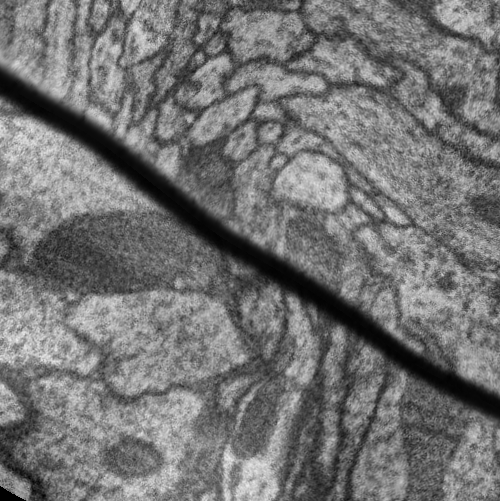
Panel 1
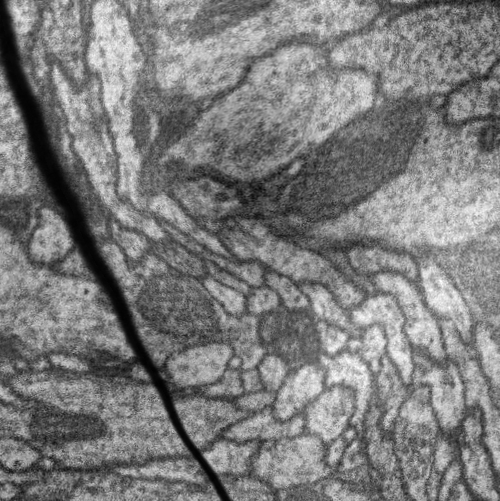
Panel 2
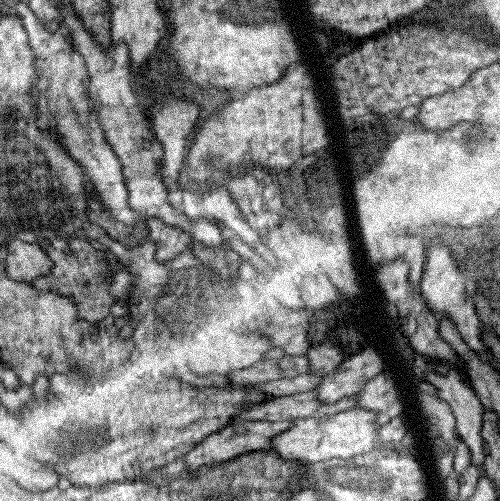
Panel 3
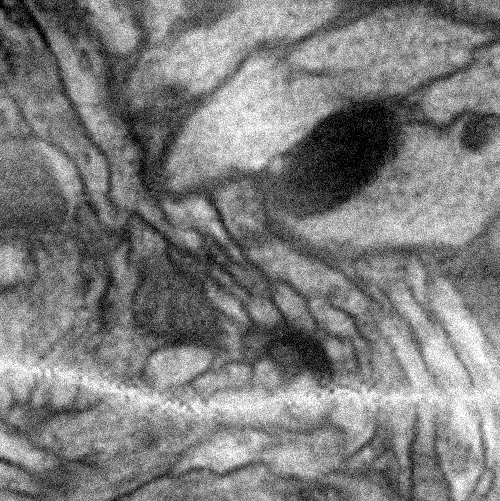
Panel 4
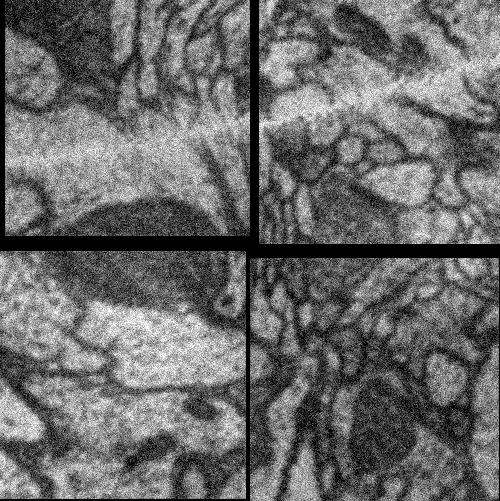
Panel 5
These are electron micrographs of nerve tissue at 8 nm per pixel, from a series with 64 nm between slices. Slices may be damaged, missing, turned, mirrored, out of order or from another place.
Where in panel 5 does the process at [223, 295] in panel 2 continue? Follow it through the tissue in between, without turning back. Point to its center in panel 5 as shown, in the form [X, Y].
[305, 220]

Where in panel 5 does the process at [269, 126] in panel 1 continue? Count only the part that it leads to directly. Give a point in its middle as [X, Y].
[349, 149]

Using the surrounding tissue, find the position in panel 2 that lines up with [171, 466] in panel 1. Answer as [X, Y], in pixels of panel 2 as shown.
[190, 24]

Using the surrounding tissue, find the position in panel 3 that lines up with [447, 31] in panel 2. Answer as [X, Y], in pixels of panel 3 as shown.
[419, 48]

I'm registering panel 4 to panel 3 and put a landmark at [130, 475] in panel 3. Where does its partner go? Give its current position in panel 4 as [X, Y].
[125, 491]

